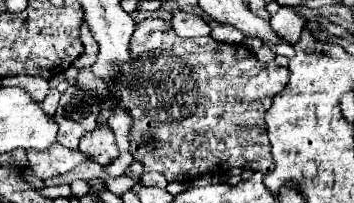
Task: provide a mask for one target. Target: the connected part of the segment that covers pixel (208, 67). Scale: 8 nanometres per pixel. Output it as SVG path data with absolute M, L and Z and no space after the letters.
M142 19L130 39L130 61L120 67L116 81L102 83L90 69L82 69L76 83L90 95L98 95L102 103L98 125L108 124L110 111L105 101L118 95L134 117L130 147L138 147L134 149L138 162L142 164L144 160L140 149L170 145L162 157L159 148L154 148L158 163L152 159L148 167L159 172L161 162L168 182L183 182L202 173L222 169L226 173L230 167L252 169L264 175L274 169L264 113L272 97L284 91L288 75L286 67L258 63L254 53L242 45L220 43L212 37L182 39L168 21Z

